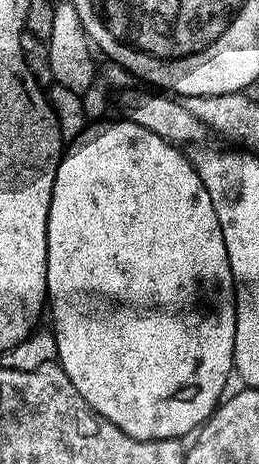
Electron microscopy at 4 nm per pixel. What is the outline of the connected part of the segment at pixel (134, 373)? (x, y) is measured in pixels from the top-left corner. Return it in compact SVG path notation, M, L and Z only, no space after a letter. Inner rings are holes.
M109 121L91 122L87 131L79 133L74 144L67 146L63 154L65 164L73 161L82 150L102 141L106 141L106 163L104 170L110 174L110 239L122 239L122 263L78 263L78 271L60 271L60 229L68 229L68 203L60 203L60 170L56 172L56 181L51 183L51 205L47 217L47 304L52 311L51 328L54 340L60 349L66 347L96 347L92 351L92 396L87 396L94 412L105 422L108 422L117 432L124 433L135 440L160 441L162 439L177 439L189 436L212 416L225 394L226 383L234 371L234 345L237 305L229 294L214 295L214 271L222 271L225 282L233 279L227 250L224 247L224 237L220 230L219 218L212 206L212 199L200 181L200 173L196 173L189 156L175 144L164 141L164 137L130 141L124 133L114 133L114 127ZM138 227L150 227L150 255L134 255L132 253L132 233Z

